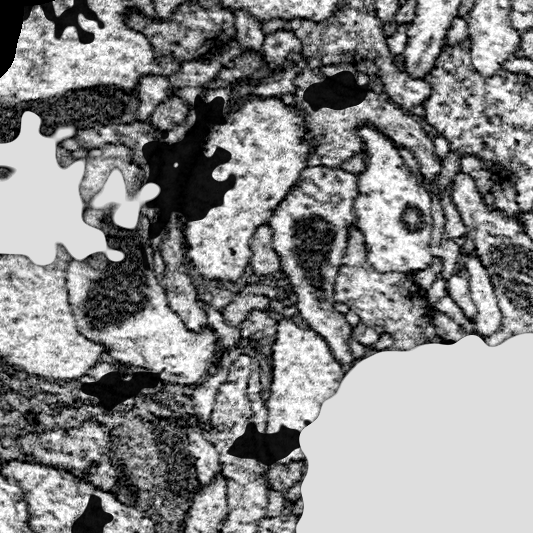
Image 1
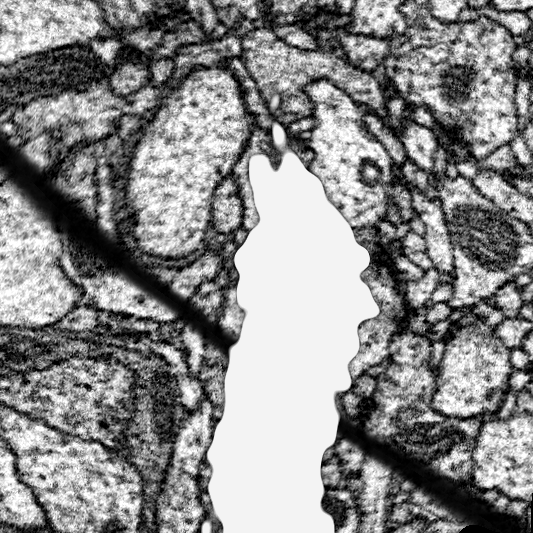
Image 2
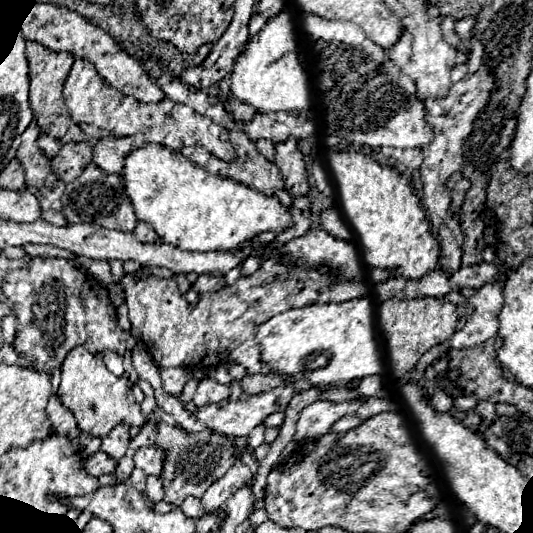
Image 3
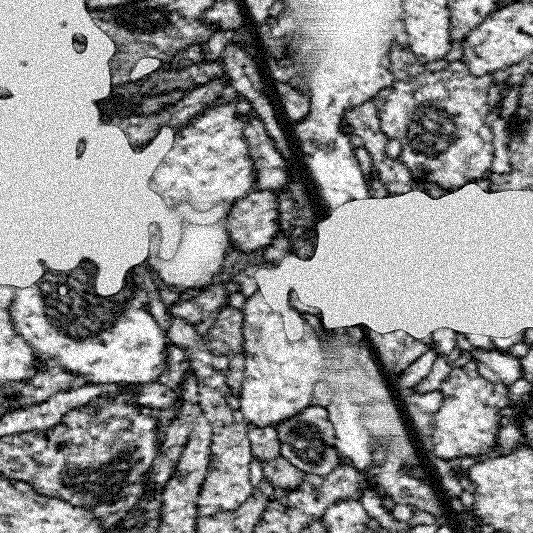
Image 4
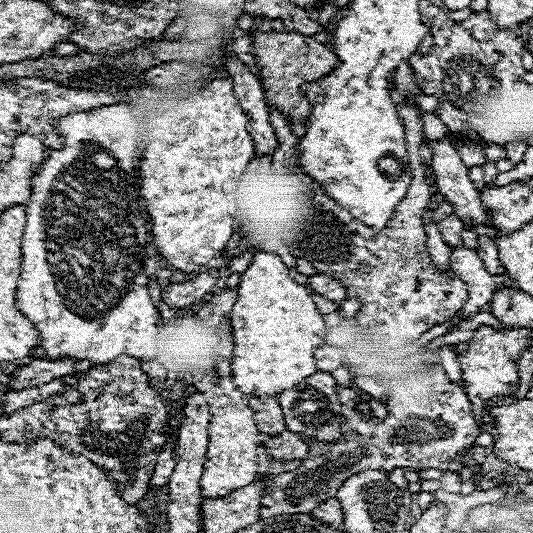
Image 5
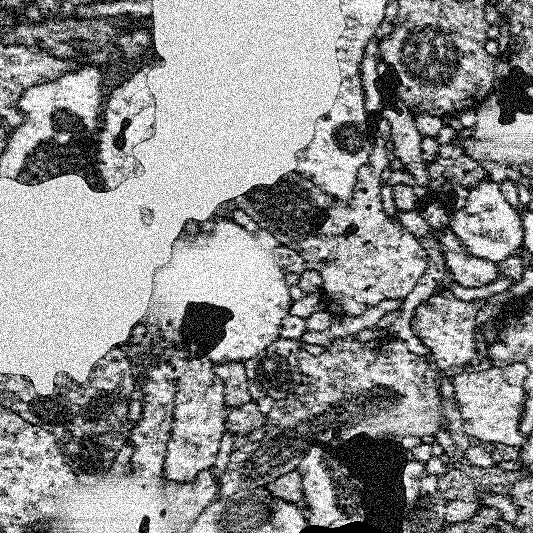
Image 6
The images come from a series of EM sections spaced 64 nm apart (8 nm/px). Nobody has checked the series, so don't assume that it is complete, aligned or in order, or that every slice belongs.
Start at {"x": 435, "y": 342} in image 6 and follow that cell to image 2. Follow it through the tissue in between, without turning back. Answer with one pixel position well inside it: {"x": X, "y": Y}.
{"x": 474, "y": 375}

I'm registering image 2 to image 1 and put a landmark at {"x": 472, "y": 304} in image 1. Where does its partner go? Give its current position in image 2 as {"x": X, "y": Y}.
{"x": 429, "y": 264}

